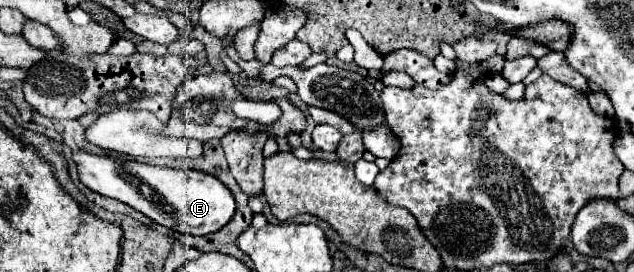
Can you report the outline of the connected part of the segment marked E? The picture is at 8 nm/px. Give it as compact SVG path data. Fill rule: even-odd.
M73 147L71 157L77 165L83 185L95 193L131 205L167 229L175 229L187 235L209 235L219 231L235 213L235 199L231 191L227 191L227 187L217 177L211 177L205 171L173 169L137 163L131 159L105 157L81 151L79 147Z

